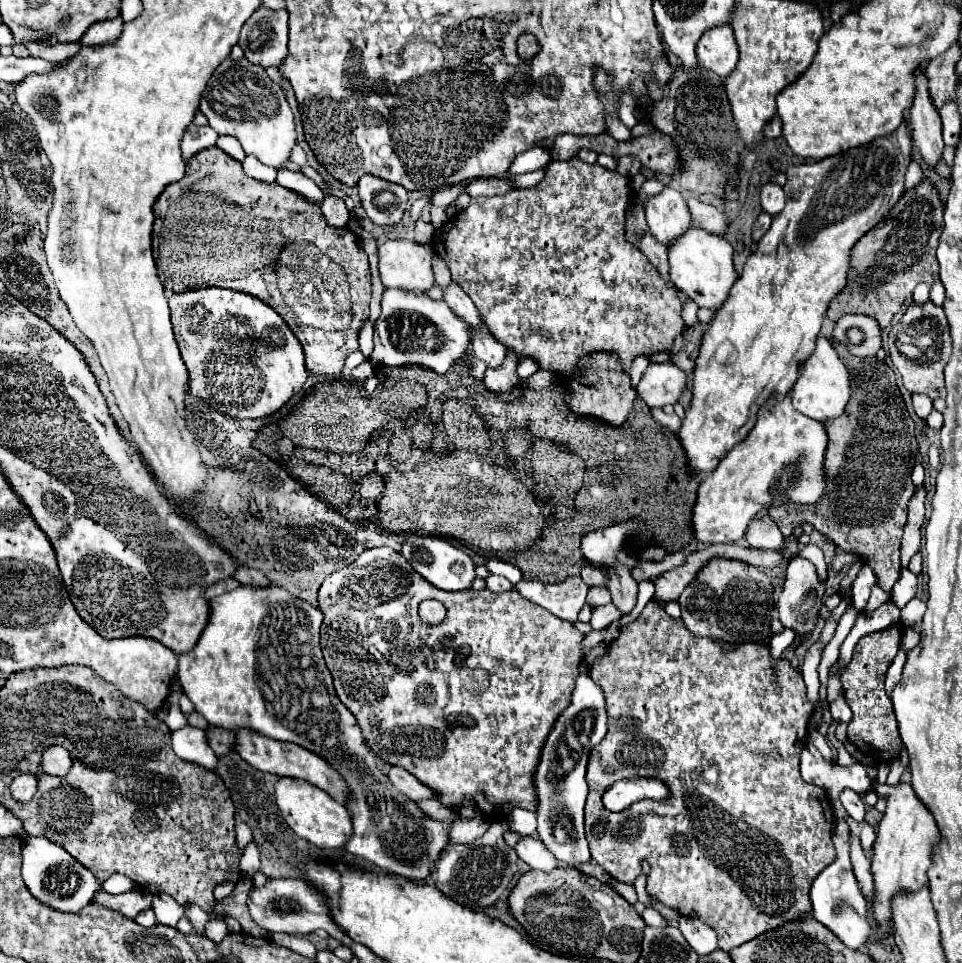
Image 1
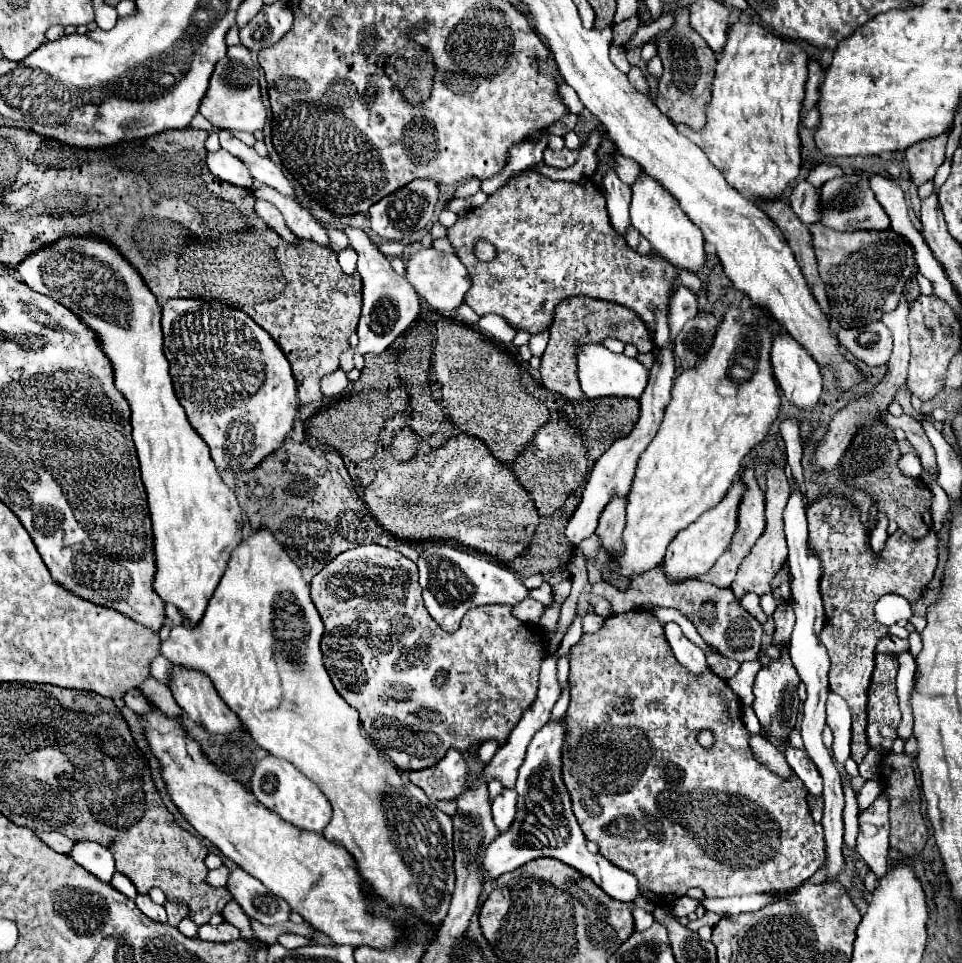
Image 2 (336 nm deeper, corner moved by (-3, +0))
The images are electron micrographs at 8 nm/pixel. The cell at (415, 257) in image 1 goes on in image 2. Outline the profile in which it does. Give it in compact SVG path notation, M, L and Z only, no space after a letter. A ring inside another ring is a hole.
M433 247L417 251L407 261L407 275L405 277L415 287L415 291L429 303L430 307L439 313L455 311L465 301L465 293L471 287L471 277L467 273L465 265L459 261L459 257L455 257L451 253L441 253Z

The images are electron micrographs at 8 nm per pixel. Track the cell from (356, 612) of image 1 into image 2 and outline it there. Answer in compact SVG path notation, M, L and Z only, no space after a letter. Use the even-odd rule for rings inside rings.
M361 545L361 547L347 549L345 553L339 553L329 565L325 565L313 577L311 599L325 623L325 633L323 633L323 641L321 641L323 663L325 663L325 669L327 669L337 693L353 709L357 709L363 729L367 731L373 745L381 753L385 753L401 771L417 771L417 769L435 765L437 761L441 761L441 757L445 757L447 749L451 749L451 747L455 747L463 753L463 749L467 749L469 745L479 745L481 741L487 741L491 737L505 743L513 725L517 725L517 721L521 719L521 713L525 709L529 709L529 705L533 705L533 697L537 695L537 685L539 685L539 665L541 665L541 657L545 653L545 633L539 627L531 627L523 621L517 621L511 615L511 605L473 607L465 613L465 617L455 633L445 633L429 617L429 613L423 605L421 587L417 583L417 565L411 559L407 559L405 555L401 555L389 547L381 547L381 545Z

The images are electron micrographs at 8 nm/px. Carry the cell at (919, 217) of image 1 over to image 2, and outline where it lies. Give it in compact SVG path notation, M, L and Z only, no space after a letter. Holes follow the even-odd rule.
M819 223L809 225L819 275L825 283L831 319L841 327L863 327L881 319L881 313L897 307L905 285L915 271L915 251L895 231L853 231L841 233Z

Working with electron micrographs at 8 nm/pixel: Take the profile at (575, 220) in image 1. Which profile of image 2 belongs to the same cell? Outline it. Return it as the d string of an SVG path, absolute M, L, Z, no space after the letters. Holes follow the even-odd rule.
M529 169L521 175L515 175L503 189L499 189L497 193L489 195L489 199L485 201L485 205L481 207L473 207L467 217L463 219L457 219L457 223L447 231L447 239L451 241L451 245L457 249L457 255L459 259L463 261L463 265L469 269L469 275L471 275L471 289L469 293L465 295L465 303L477 313L477 315L487 315L487 313L495 313L495 315L501 315L507 319L509 325L513 325L515 329L525 329L525 331L531 331L531 333L539 333L541 329L549 329L549 321L553 321L553 309L567 297L573 297L573 295L587 295L587 297L597 297L597 299L607 299L607 301L613 301L613 303L619 303L619 305L625 305L629 309L633 309L645 323L651 331L655 331L653 327L653 309L661 309L661 311L667 311L667 305L669 305L669 297L677 285L677 269L667 263L665 259L661 259L659 255L657 257L649 257L649 255L639 255L639 253L633 253L633 249L629 249L629 245L625 243L623 237L617 237L617 233L613 233L613 227L609 225L609 215L605 213L605 197L601 193L601 189L591 181L591 179L581 179L581 181L553 181L541 173L537 173L535 169ZM479 239L485 239L489 241L493 247L495 247L495 259L489 261L489 263L483 263L479 259L475 259L475 253L473 253L473 247Z

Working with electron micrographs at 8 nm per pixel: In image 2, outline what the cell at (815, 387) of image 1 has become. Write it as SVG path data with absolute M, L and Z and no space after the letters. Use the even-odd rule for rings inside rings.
M781 331L773 339L771 365L779 387L791 403L813 407L819 401L823 385L821 369L787 331Z

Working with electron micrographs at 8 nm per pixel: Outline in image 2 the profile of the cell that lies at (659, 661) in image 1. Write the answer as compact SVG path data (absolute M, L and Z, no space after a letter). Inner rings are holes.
M629 611L621 615L611 615L605 619L603 627L597 633L583 633L577 645L571 647L571 667L569 667L569 691L571 701L565 715L567 733L565 733L565 747L561 751L561 777L571 795L573 813L579 821L579 827L587 841L599 845L599 853L617 865L623 871L633 873L639 879L639 889L645 899L653 905L669 907L673 899L683 897L691 887L701 887L707 897L733 897L745 893L765 893L765 891L789 891L797 889L803 881L807 881L819 865L825 861L825 841L823 829L819 823L813 821L807 805L807 789L801 781L793 775L789 779L781 779L771 773L765 765L757 763L749 749L749 731L745 731L745 723L741 719L741 701L727 683L705 671L701 677L691 675L681 663L675 659L661 623L657 617L645 611ZM701 729L711 729L715 735L715 743L705 749L697 741L697 733Z

